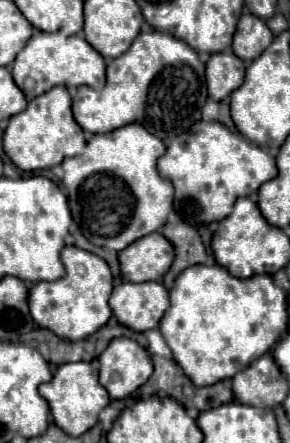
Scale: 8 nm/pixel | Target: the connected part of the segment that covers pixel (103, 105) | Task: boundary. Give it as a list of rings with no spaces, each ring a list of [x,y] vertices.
[[[139,33],[129,51],[107,65],[107,85],[95,91],[87,85],[73,97],[73,115],[83,131],[109,133],[127,123],[141,123],[149,133],[169,143],[201,121],[201,109],[207,103],[205,65],[197,51],[185,41],[163,33]]]

